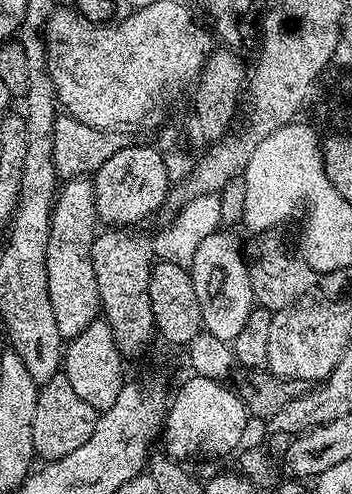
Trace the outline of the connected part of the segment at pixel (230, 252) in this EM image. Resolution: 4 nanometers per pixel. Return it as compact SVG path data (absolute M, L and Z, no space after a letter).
M219 228L210 236L204 237L192 258L189 271L192 276L192 288L196 288L196 300L200 300L200 316L205 333L216 336L216 340L233 343L234 337L240 332L240 328L244 328L248 316L256 308L256 303L250 279L252 271L244 253L244 246L238 243L236 235L229 234L226 230L229 229Z

